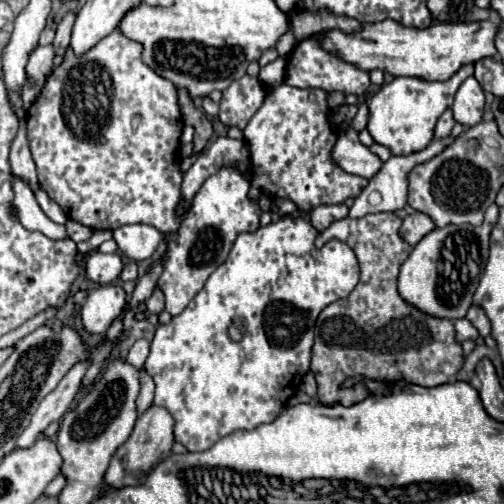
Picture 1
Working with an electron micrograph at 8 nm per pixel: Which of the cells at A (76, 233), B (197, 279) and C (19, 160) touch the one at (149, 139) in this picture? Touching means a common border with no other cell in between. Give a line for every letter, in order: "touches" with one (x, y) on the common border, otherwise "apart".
A: touches (81, 223)
B: touches (183, 220)
C: touches (31, 154)

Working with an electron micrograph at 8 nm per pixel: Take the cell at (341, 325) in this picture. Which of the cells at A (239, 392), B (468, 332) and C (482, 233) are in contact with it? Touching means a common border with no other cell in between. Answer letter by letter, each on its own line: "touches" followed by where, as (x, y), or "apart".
A: touches (338, 299)
B: touches (454, 333)
C: touches (407, 300)

